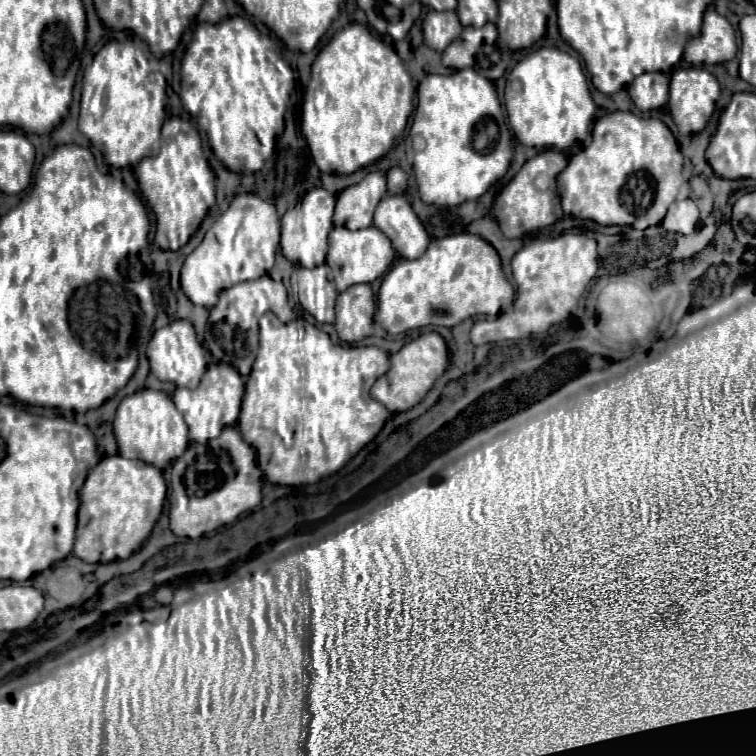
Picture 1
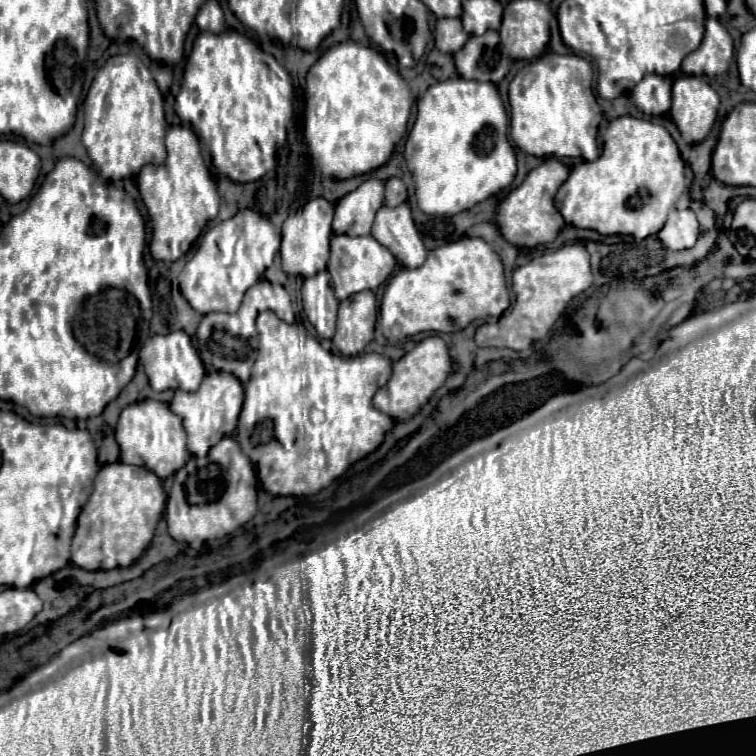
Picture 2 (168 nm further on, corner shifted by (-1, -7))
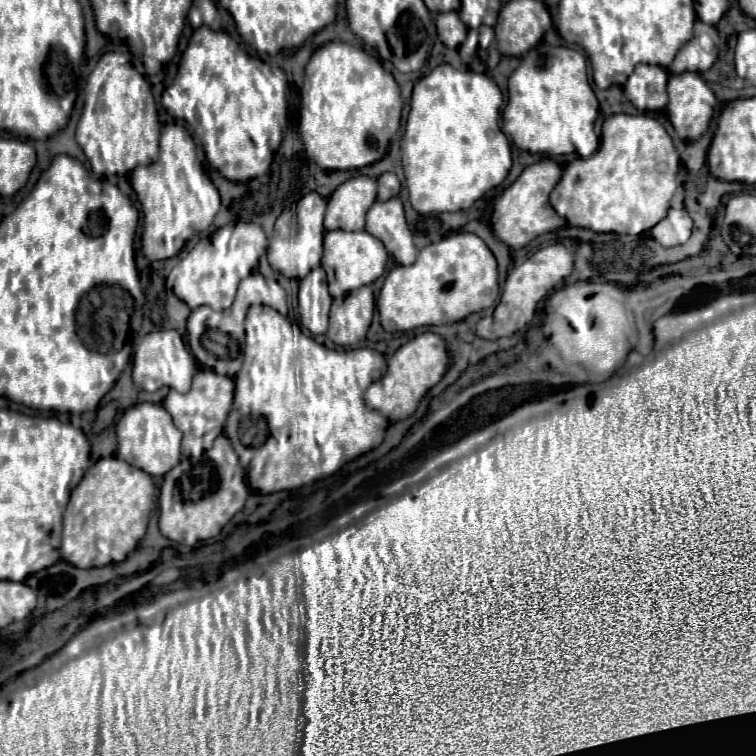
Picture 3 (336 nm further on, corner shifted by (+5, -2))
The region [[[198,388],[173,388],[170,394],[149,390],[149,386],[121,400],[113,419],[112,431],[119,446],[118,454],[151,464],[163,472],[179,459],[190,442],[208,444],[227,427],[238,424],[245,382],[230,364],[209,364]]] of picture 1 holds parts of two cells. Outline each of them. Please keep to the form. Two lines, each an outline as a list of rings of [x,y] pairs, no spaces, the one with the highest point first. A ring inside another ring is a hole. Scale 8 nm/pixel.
[[[209,364],[203,380],[200,381],[198,388],[173,388],[170,394],[179,412],[187,423],[190,441],[201,444],[208,444],[211,439],[218,438],[227,427],[238,424],[241,401],[245,382],[239,376],[235,368],[230,364]]]
[[[145,386],[123,398],[118,405],[112,431],[119,446],[118,454],[123,458],[143,460],[163,472],[190,447],[187,423],[175,407],[169,392],[165,394]]]

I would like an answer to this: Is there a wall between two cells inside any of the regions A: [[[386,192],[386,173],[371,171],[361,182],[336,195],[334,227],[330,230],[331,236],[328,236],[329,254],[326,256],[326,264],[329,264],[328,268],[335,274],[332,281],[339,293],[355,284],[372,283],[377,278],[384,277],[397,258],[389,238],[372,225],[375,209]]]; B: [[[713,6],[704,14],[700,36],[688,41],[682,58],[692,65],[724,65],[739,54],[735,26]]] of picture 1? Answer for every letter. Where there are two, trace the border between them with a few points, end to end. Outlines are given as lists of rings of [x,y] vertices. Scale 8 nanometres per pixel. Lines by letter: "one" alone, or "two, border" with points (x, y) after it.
A: two, border (372, 225), (354, 230), (342, 225), (334, 226)
B: one

